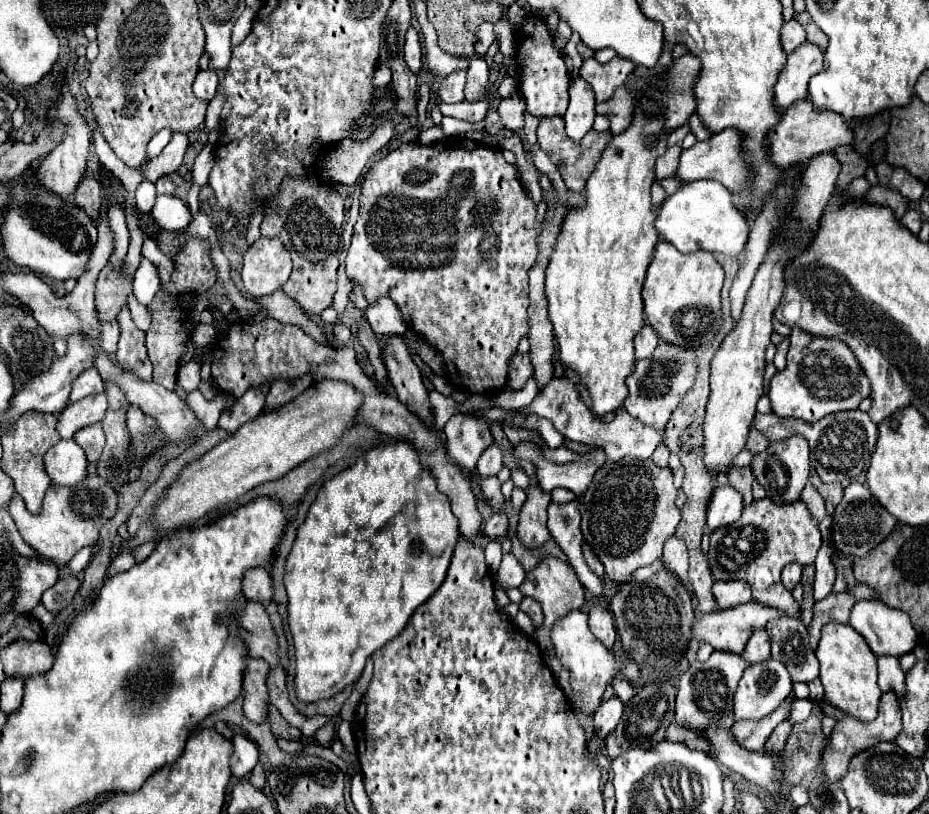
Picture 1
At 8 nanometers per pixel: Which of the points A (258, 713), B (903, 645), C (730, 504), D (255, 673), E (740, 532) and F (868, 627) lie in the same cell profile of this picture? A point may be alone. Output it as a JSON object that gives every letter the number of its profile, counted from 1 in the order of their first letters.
{"A":1,"B":2,"C":3,"D":1,"E":4,"F":2}

